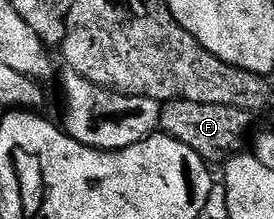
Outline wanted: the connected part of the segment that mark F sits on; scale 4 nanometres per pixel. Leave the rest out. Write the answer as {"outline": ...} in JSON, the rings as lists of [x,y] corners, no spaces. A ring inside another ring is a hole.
{"outline":[[[170,99],[161,106],[159,130],[169,135],[174,141],[182,141],[182,145],[190,145],[198,157],[202,157],[209,165],[223,165],[245,150],[244,138],[252,127],[253,116],[242,109],[234,109],[226,105],[206,105],[198,101]]]}

